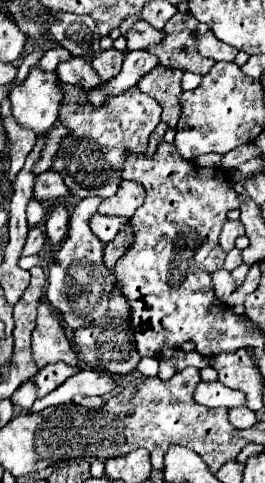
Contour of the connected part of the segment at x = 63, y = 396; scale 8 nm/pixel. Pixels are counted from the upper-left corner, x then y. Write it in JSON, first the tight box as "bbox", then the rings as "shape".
{"bbox":[30,369,116,411],"shape":[[[82,369],[72,379],[64,381],[50,395],[36,399],[30,411],[42,411],[46,407],[70,403],[74,395],[100,395],[102,397],[102,395],[114,391],[114,387],[116,387],[116,381],[114,381],[112,373],[98,371],[98,369]]]}

